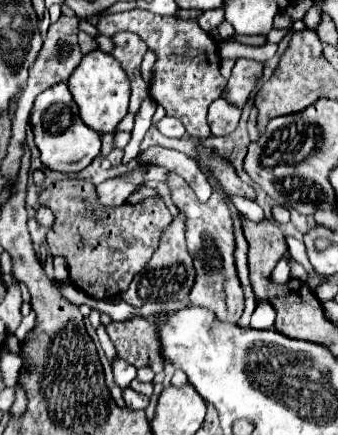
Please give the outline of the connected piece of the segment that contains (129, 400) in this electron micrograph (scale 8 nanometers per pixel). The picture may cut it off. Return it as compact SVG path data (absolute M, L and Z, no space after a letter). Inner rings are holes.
M125 389L123 399L125 399L127 409L145 409L149 405L149 397L143 393L137 393L133 389Z

